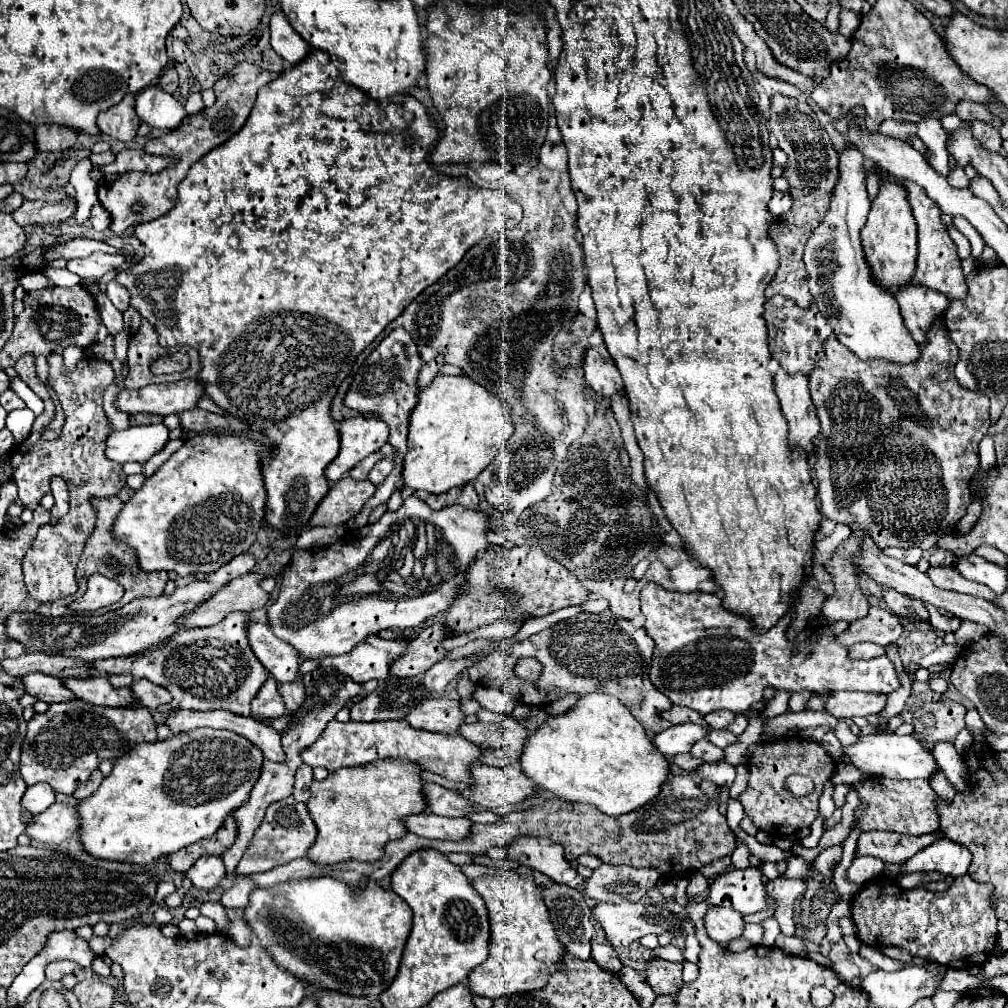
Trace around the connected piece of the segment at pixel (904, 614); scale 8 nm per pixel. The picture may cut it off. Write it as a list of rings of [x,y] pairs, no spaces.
[[[883,588],[883,600],[885,600],[889,612],[899,614],[905,620],[917,620],[917,618],[925,620],[925,618],[929,618],[929,612],[925,610],[925,606],[917,598],[903,596],[901,592],[897,592],[893,588]]]

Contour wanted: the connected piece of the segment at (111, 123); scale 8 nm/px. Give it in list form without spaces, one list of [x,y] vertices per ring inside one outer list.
[[[127,94],[127,98],[111,106],[111,110],[103,110],[97,118],[97,126],[111,140],[133,140],[137,136],[137,128],[141,126],[135,114],[135,94]]]

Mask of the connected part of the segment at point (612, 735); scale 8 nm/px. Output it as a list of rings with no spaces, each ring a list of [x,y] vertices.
[[[585,694],[569,712],[551,716],[537,732],[529,734],[521,756],[521,768],[543,790],[553,792],[567,802],[591,804],[607,816],[621,816],[645,806],[661,792],[663,782],[669,778],[669,762],[665,754],[657,750],[633,714],[609,694]]]

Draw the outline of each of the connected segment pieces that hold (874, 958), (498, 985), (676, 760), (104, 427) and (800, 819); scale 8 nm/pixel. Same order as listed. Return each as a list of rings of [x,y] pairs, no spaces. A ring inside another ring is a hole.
[[[861,942],[861,948],[859,948],[859,956],[865,958],[867,962],[871,962],[875,968],[879,968],[879,970],[887,970],[887,972],[899,970],[899,968],[905,966],[905,964],[901,964],[901,962],[893,962],[891,958],[883,956],[879,948],[875,948],[875,946],[867,946],[867,944],[863,944],[863,942]]]
[[[507,870],[503,874],[495,874],[495,878],[475,878],[471,884],[485,900],[491,922],[489,958],[467,976],[471,994],[497,1000],[501,996],[543,988],[547,978],[557,970],[565,954],[565,946],[555,938],[549,910],[533,876]]]
[[[677,754],[677,756],[671,758],[671,762],[673,762],[675,766],[679,766],[681,770],[685,770],[685,772],[693,772],[693,770],[697,770],[699,766],[705,764],[701,758],[695,758],[693,754]]]
[[[57,352],[49,354],[47,362],[51,388],[59,394],[65,410],[63,436],[53,442],[43,440],[43,428],[37,428],[35,422],[29,438],[21,446],[15,446],[11,452],[11,462],[15,468],[13,480],[19,486],[19,500],[25,508],[31,510],[39,506],[41,498],[49,492],[49,482],[53,476],[61,476],[69,488],[67,516],[63,516],[57,526],[41,526],[35,546],[27,550],[23,560],[25,586],[29,594],[39,602],[53,602],[77,592],[75,568],[79,562],[79,554],[83,552],[83,546],[91,536],[91,530],[95,528],[95,508],[91,506],[91,498],[117,496],[119,490],[127,484],[123,466],[111,462],[105,456],[105,440],[113,432],[103,412],[103,392],[107,384],[115,378],[111,364],[89,354],[77,362],[77,368],[73,372],[67,372],[63,356]]]
[[[783,736],[773,742],[761,744],[749,758],[749,784],[739,796],[745,814],[753,824],[773,836],[789,836],[801,828],[809,828],[817,818],[817,800],[823,794],[823,784],[833,776],[835,764],[831,756],[821,748],[819,742],[803,740],[799,736]],[[793,774],[809,776],[815,782],[815,790],[807,796],[793,796],[785,788],[785,780]]]

